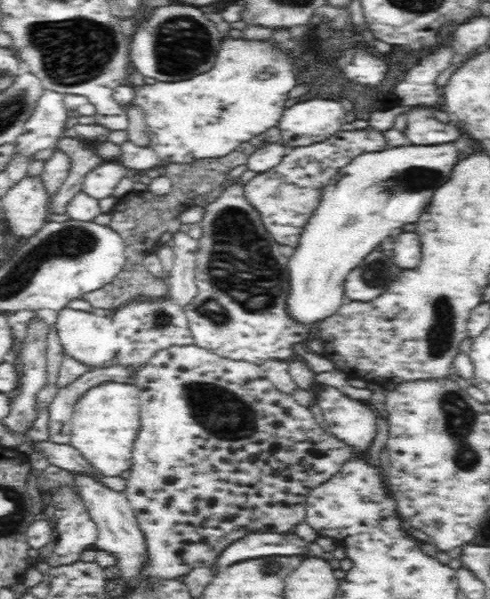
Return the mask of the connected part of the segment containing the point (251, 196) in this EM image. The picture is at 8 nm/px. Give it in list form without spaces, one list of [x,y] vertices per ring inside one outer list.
[[[377,129],[339,130],[321,143],[293,148],[273,169],[258,173],[243,186],[246,203],[256,210],[263,227],[279,245],[297,247],[303,226],[319,205],[322,189],[336,171],[361,153],[387,148],[385,136]]]

